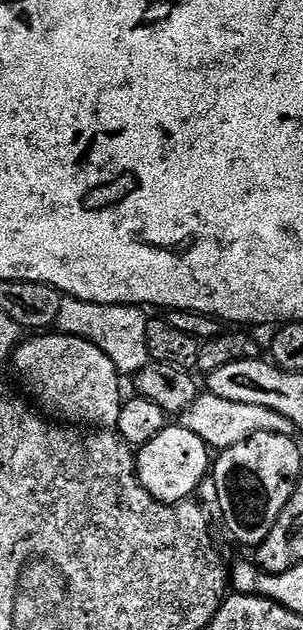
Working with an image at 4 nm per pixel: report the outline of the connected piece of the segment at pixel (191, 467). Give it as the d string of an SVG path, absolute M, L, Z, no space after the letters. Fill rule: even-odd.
M179 424L166 425L165 430L155 436L155 440L136 451L135 457L137 475L143 488L147 488L147 492L151 492L151 496L155 496L155 500L160 502L183 502L192 499L196 495L193 493L200 488L204 478L206 481L211 470L209 446L199 440L195 432L187 432L187 428Z

